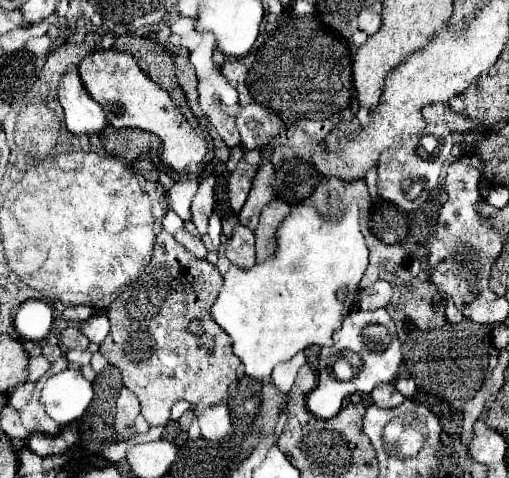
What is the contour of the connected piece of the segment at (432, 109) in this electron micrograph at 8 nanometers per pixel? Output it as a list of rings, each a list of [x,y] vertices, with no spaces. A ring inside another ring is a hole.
[[[433,104],[433,106],[427,106],[423,110],[427,124],[439,124],[441,122],[441,106],[447,106],[447,104]]]

